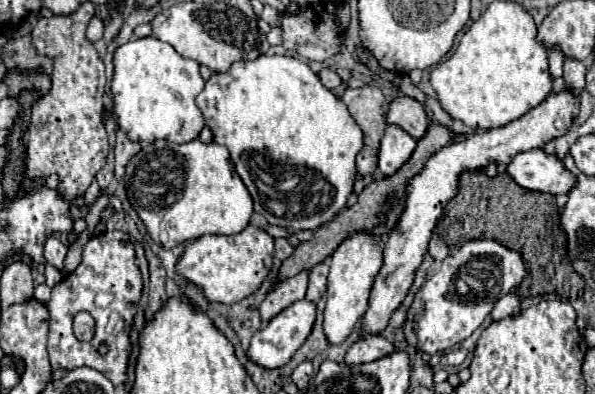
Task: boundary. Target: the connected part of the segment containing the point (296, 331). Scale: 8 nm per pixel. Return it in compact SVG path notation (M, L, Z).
M309 299L295 301L293 305L283 309L277 317L273 317L267 325L263 325L255 333L255 337L251 339L251 345L247 349L249 359L259 363L261 367L267 367L267 369L277 369L277 367L285 365L293 357L293 353L305 343L305 337L309 337L313 323L315 323L315 313L317 313L317 307Z

